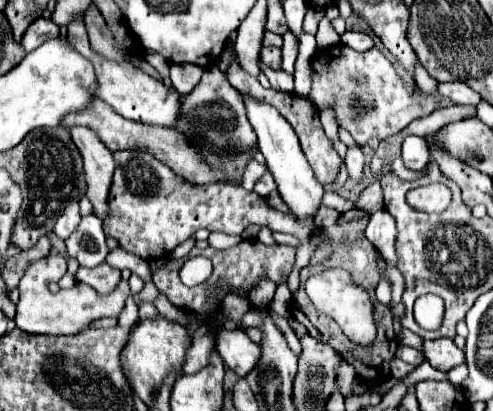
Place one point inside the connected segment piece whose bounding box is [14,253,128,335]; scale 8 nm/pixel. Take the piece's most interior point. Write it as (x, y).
(64, 313)

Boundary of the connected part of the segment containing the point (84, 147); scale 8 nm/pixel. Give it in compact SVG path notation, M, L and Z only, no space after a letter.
M72 127L70 135L84 159L84 175L86 175L86 185L88 185L86 197L92 201L94 213L100 219L106 219L112 173L116 169L114 157L104 147L104 143L96 137L96 133L88 131L88 127Z

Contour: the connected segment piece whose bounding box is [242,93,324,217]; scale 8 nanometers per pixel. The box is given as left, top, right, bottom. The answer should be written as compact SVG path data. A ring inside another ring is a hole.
M242 93L242 99L244 99L246 111L248 111L248 119L258 135L258 151L264 155L266 165L268 165L270 173L274 175L274 181L278 185L282 199L288 203L290 211L296 217L316 215L316 211L320 207L320 199L324 195L324 187L314 179L314 173L308 167L308 161L304 159L304 153L300 149L296 133L292 131L292 125L272 105L262 103L246 93Z

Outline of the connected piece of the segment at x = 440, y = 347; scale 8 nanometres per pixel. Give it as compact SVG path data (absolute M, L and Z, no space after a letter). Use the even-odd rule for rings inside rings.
M446 337L424 341L422 349L424 349L426 361L438 371L450 371L452 367L464 361L464 353L452 343L452 339L446 339Z

